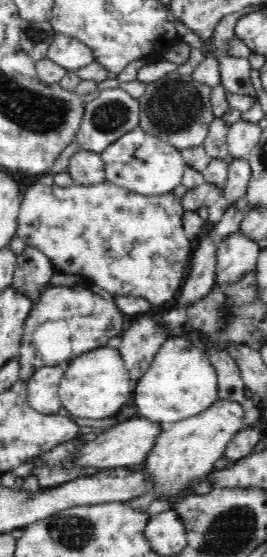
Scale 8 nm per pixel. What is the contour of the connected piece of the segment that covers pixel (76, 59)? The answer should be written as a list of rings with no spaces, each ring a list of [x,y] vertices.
[[[56,32],[48,48],[47,57],[67,71],[76,71],[89,66],[95,60],[93,50],[78,38]]]

